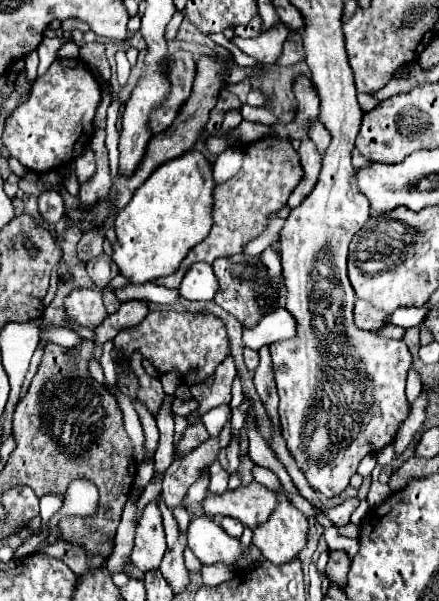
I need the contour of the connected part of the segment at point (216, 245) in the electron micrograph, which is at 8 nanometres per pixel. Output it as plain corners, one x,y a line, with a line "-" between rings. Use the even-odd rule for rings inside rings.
268,136
268,138
262,138
254,144
250,144
244,150
244,164
242,164
240,172
236,176
232,176
230,180
226,180
224,184
218,184
218,188
216,188
214,198
218,198
218,208
214,208
214,228
210,230
210,236
206,240
202,240
202,244
196,244
186,254
186,258
182,260
180,268
174,274
158,278
154,282
160,286
166,286
166,288
178,288
178,284
182,282
182,276
190,268
190,264
194,264
198,260
212,264
218,258
240,254
248,242
256,240
258,236
262,236
266,232
270,220
276,216
276,212
280,208
286,206
288,196
298,186
302,176
304,176
304,170
300,164
300,156
292,148
290,140

